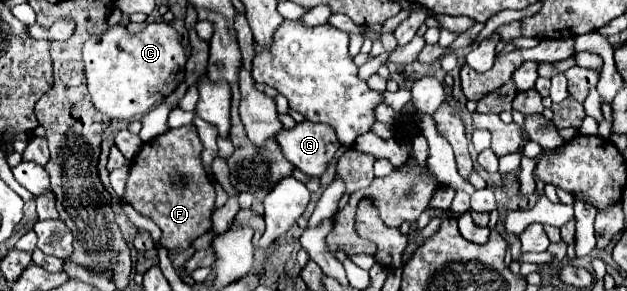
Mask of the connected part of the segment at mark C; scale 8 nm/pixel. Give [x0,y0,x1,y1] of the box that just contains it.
[83,23,185,119]

